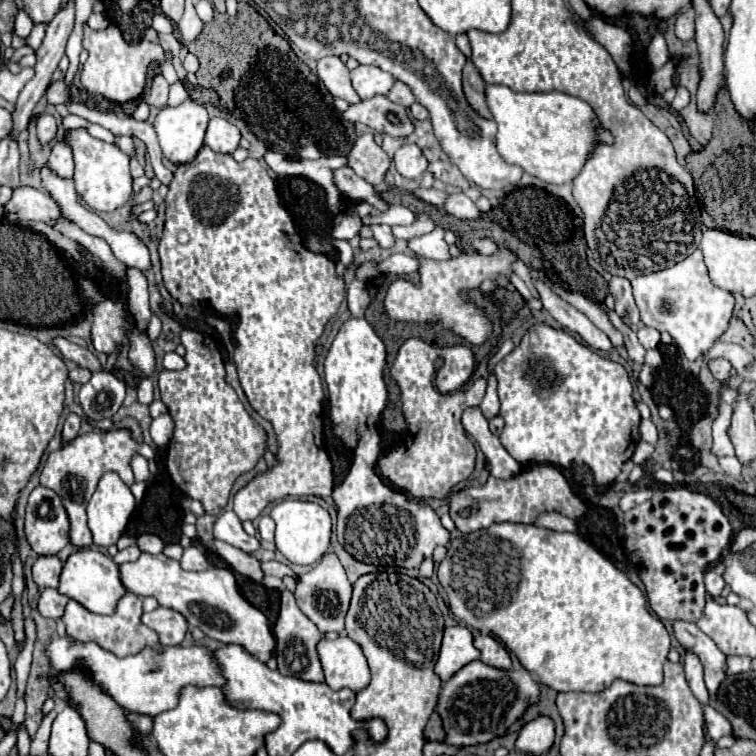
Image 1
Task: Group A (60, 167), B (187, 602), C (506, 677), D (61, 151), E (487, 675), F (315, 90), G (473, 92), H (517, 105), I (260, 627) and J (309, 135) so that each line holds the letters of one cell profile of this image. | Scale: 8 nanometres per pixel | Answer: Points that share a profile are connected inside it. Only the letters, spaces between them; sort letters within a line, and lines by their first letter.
A D
B I
C E
F J
G
H

